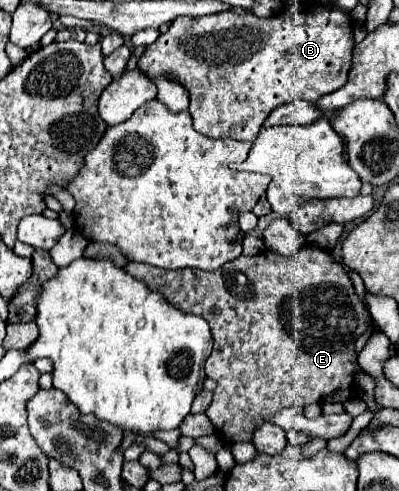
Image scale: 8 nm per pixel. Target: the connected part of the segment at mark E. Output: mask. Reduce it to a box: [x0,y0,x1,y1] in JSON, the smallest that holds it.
[125,244,379,446]

